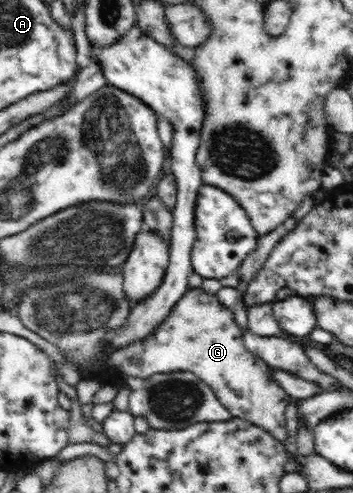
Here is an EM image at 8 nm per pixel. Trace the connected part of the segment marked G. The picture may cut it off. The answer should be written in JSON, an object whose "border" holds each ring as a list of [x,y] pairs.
{"border":[[[113,268],[108,272],[96,272],[96,270],[92,274],[86,272],[76,278],[68,278],[58,286],[44,286],[44,288],[34,286],[24,290],[24,295],[17,305],[17,318],[30,330],[56,345],[62,355],[77,369],[81,378],[96,380],[101,384],[119,384],[122,376],[147,379],[159,373],[188,371],[214,391],[217,399],[228,409],[232,417],[248,420],[262,427],[279,441],[287,439],[285,412],[292,398],[273,379],[273,372],[276,369],[246,349],[243,332],[236,323],[232,308],[222,306],[216,295],[208,294],[201,287],[189,289],[176,302],[176,306],[166,316],[166,320],[140,342],[134,342],[128,348],[120,348],[107,354],[105,333],[124,327],[134,306],[125,294],[123,283],[123,273],[114,272]]]}

